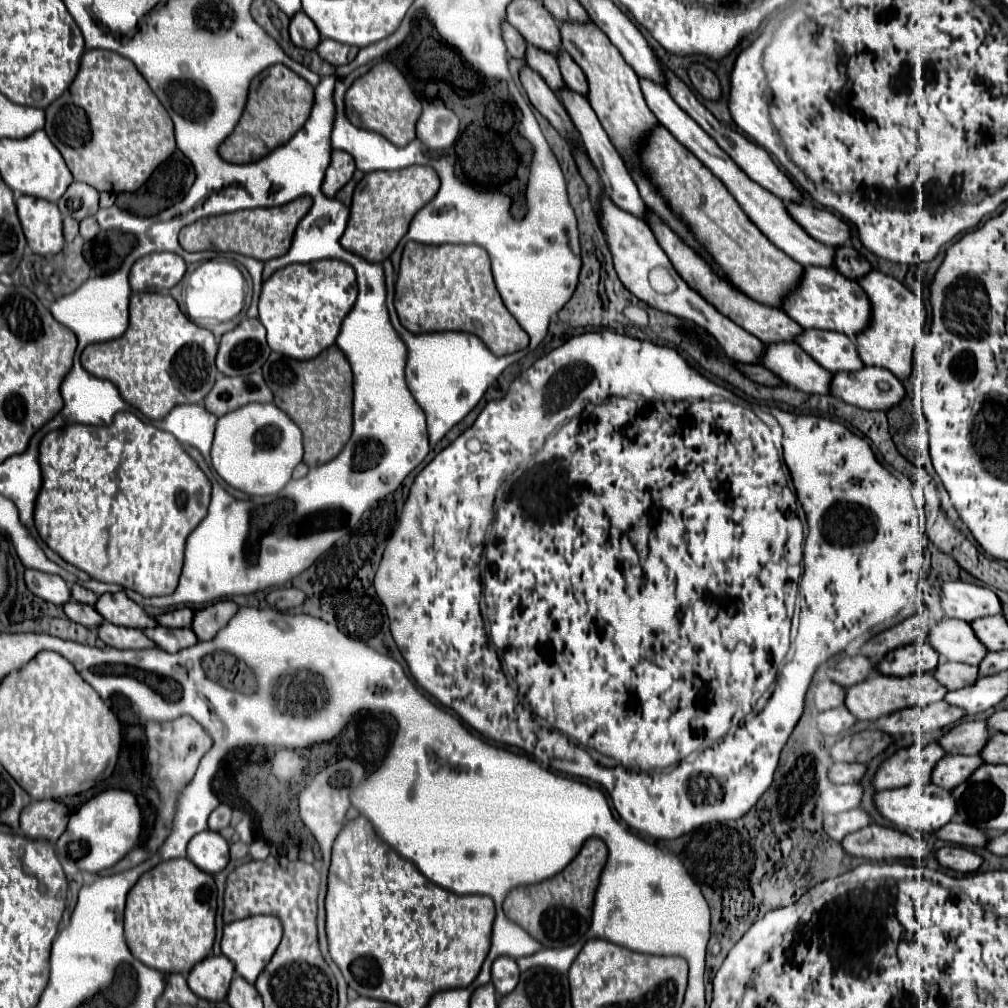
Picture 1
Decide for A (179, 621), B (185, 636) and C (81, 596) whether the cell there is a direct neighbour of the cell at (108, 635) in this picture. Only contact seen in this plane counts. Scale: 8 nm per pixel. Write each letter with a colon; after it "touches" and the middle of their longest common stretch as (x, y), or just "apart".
A: apart
B: touches (150, 639)
C: apart

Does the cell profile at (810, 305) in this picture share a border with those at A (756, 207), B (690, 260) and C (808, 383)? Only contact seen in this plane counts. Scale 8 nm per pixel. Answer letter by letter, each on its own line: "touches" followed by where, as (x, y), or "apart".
A: touches (820, 266)
B: touches (793, 319)
C: apart

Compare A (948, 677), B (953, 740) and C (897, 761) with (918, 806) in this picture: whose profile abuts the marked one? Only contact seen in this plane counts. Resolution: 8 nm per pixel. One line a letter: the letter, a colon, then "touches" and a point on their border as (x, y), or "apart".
A: apart
B: apart
C: touches (892, 789)

